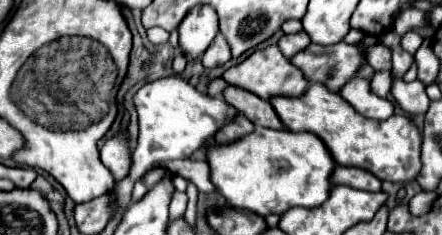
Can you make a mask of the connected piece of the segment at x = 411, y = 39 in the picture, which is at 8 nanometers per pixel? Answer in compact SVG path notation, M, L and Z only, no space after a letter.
M409 31L402 36L401 47L409 52L409 54L414 55L418 48L421 46L423 38L419 36L414 31Z

